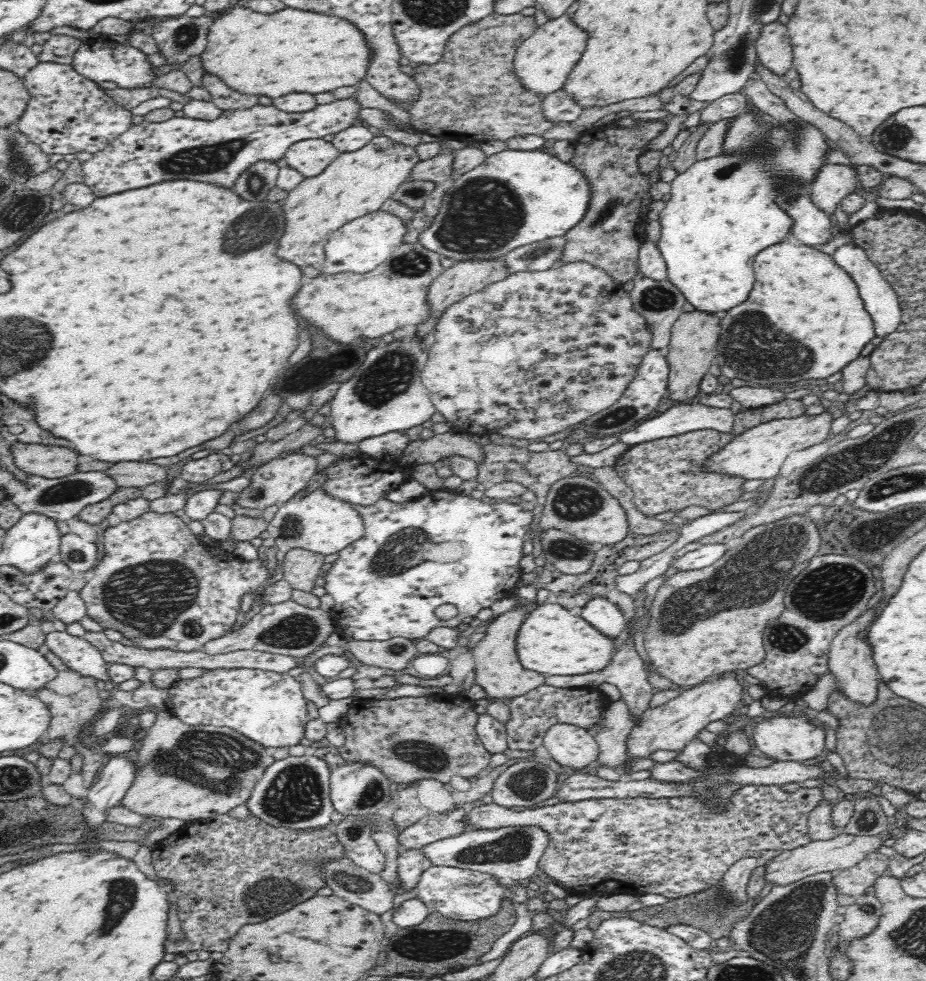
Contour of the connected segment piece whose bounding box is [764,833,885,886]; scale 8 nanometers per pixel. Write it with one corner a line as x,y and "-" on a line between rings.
838,834
832,840
810,840
808,844
792,850
782,849
781,854
772,858
766,864
766,883
777,886
787,886
805,877
821,873
834,873
842,869
851,868
874,851
878,851
884,842
884,836
854,836
853,834

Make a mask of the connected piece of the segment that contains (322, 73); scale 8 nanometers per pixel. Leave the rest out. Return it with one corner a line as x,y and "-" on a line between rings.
232,6
222,12
209,28
207,46
202,51
201,61
204,72
217,76
226,86
240,94
256,94
278,98
292,92
332,92
340,86
352,86
360,82
368,68
370,50
364,42
362,32
346,20
334,16
322,16
314,12
300,12
286,8
276,14
252,12
248,7

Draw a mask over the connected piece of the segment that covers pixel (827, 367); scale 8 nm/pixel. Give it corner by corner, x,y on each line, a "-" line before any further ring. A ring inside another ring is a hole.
780,241
758,253
754,272
756,284
750,292
750,300
730,312
726,311
721,320
714,363
729,379
738,378
756,387
826,379
860,356
862,348
875,337
872,315
864,306
857,284
846,270
836,264
832,255
820,251
818,247
-
770,330
776,330
778,336
770,336

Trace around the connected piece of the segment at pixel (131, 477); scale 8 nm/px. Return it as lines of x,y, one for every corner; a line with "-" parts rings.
125,461
112,464
105,470
110,478
122,488
140,488
143,489
148,484
160,482
169,478
164,466
157,466
144,461

